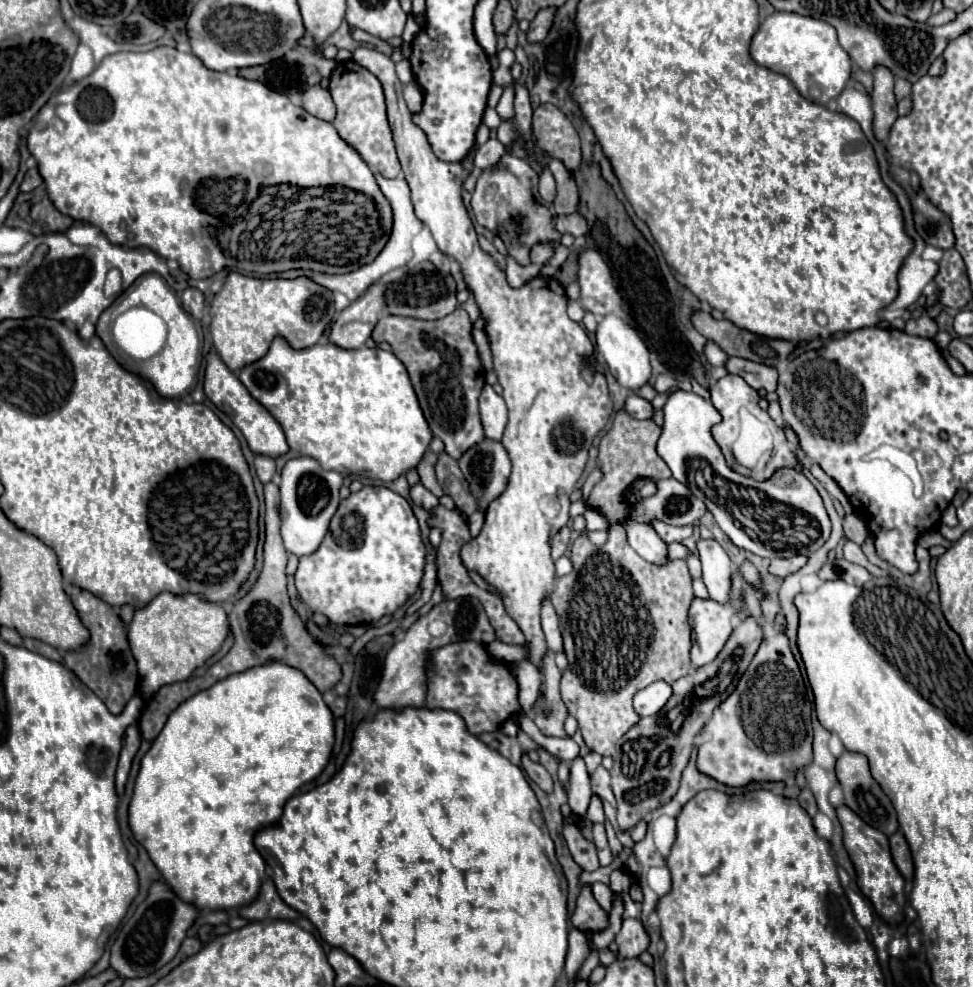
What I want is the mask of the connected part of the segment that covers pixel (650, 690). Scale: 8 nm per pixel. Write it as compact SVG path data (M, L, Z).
M654 682L642 690L636 692L634 696L634 710L638 716L654 716L672 696L672 688L666 682Z

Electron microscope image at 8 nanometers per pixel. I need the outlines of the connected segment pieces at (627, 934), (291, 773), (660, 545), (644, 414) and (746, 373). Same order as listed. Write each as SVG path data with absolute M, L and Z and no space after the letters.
M636 918L622 920L622 928L616 934L618 960L640 956L648 948L648 942L650 942L650 938L640 920L636 920Z
M274 662L274 664L250 668L250 670L240 672L240 674L232 674L232 676L216 682L212 688L194 694L192 698L182 702L168 716L168 722L164 724L162 732L152 742L150 750L144 754L144 758L140 762L140 772L138 772L138 778L136 778L136 784L134 784L134 796L132 796L130 806L128 806L130 830L132 830L134 838L146 848L150 860L160 870L164 882L172 888L172 892L180 900L184 900L184 902L188 902L188 904L192 904L196 908L210 908L210 910L242 908L242 906L250 904L258 896L262 884L262 874L265 874L266 868L266 862L262 860L262 856L254 848L254 842L252 842L254 834L260 828L278 822L278 818L282 816L286 800L296 792L296 788L300 788L302 784L314 780L324 770L324 766L330 760L332 746L334 746L332 712L324 704L322 694L314 688L314 684L300 670L290 668L286 664L280 664L280 662Z
M628 520L628 544L648 562L660 566L666 560L668 546L660 540L660 536L650 524L638 524Z
M628 396L624 402L624 410L636 418L636 420L646 420L652 418L652 406L648 400L640 398L640 396Z
M728 358L726 370L728 370L730 374L742 376L754 390L764 388L766 392L776 392L778 372L776 372L776 368L772 368L772 366L756 364L756 362L752 362L752 360L744 360L744 358Z

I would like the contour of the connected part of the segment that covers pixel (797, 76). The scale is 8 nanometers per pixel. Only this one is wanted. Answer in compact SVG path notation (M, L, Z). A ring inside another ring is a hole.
M792 12L770 14L752 38L750 54L760 66L788 76L798 92L816 104L828 104L828 100L836 98L852 72L850 56L838 44L836 30L828 22Z

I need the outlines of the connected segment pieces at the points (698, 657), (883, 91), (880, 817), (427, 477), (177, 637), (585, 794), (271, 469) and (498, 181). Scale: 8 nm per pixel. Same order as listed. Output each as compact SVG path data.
M740 586L736 594L730 594L730 600L726 604L718 604L702 598L694 598L690 604L690 624L696 630L696 644L692 646L692 666L700 668L708 662L712 662L728 636L732 634L732 616L734 616L734 600L738 596L742 598L746 590Z
M876 66L872 74L874 74L874 90L872 90L874 132L878 140L884 140L890 132L890 126L898 118L894 98L894 74L884 66Z
M844 752L838 760L836 760L836 776L838 782L844 790L844 800L846 806L856 812L866 824L870 824L872 828L884 832L886 836L892 836L898 830L898 820L896 820L896 812L892 808L890 798L882 792L880 784L872 778L870 768L868 768L868 758L864 754L856 754L856 752Z
M428 450L428 452L422 456L422 460L418 462L416 470L418 470L418 474L420 474L420 482L422 482L422 484L432 492L432 494L442 496L444 492L442 492L438 480L436 480L436 472L434 472L436 460L438 460L438 454L434 454L434 452Z
M158 594L148 606L136 610L128 626L130 650L142 676L144 698L150 698L160 686L186 680L214 652L220 650L228 636L228 616L218 602L208 602L200 594Z
M576 758L570 766L570 782L568 782L568 806L572 808L572 814L576 818L584 818L590 798L592 798L590 778L584 766L582 758Z
M258 454L254 460L254 466L256 466L256 474L262 484L268 484L276 474L276 464L274 464L274 458L270 458L270 456Z
M512 154L502 156L502 160L492 168L484 170L476 182L472 194L472 212L476 222L502 238L508 256L518 264L530 264L530 248L538 242L560 244L560 232L556 230L556 212L552 202L544 202L538 194L538 174L530 164Z

